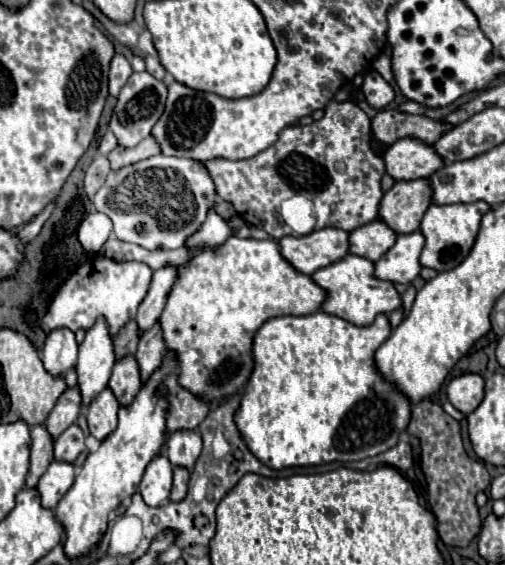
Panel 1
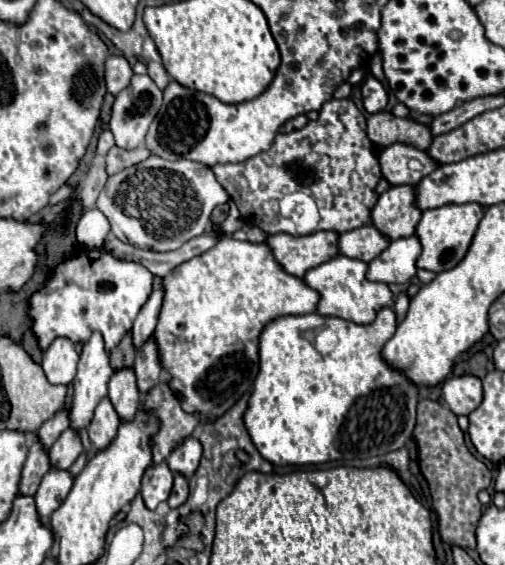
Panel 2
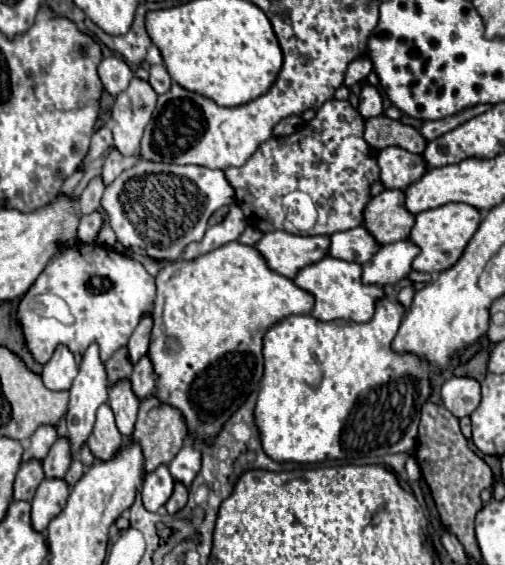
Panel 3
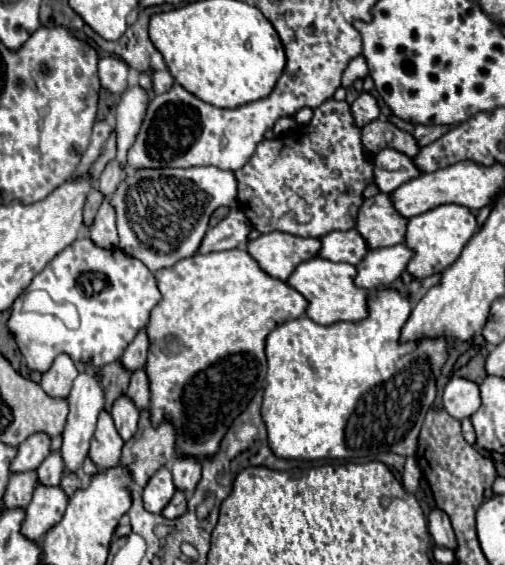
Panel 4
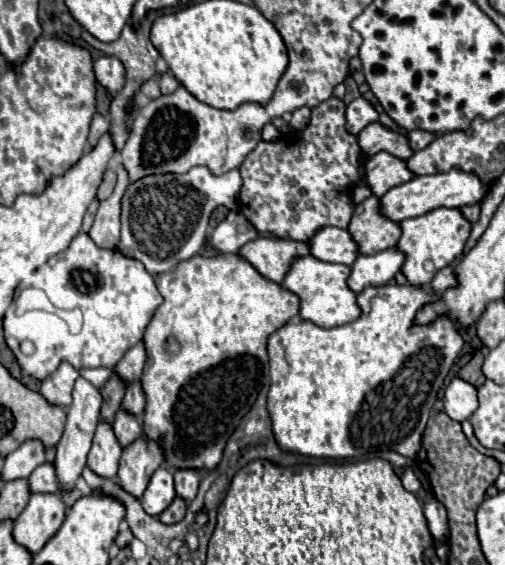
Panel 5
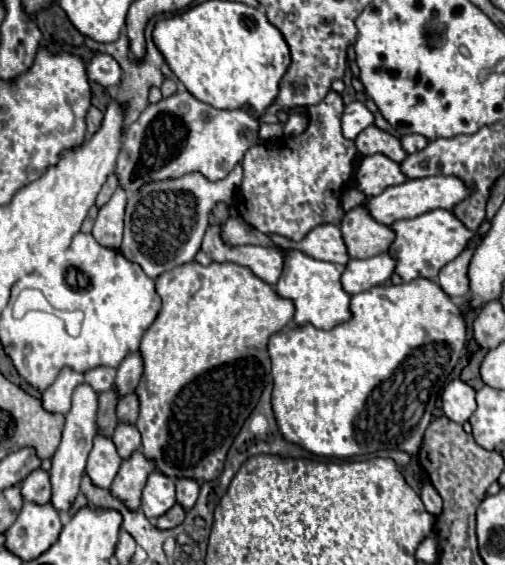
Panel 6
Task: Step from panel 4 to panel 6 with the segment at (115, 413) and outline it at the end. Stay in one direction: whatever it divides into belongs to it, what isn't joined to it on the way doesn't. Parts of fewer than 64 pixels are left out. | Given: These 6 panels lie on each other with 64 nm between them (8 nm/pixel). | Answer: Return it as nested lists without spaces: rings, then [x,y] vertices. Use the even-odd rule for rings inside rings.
[[[120,422],[114,436],[112,436],[112,442],[116,444],[116,450],[118,450],[120,458],[126,460],[128,456],[132,456],[132,452],[140,450],[140,432],[136,430],[134,424]]]

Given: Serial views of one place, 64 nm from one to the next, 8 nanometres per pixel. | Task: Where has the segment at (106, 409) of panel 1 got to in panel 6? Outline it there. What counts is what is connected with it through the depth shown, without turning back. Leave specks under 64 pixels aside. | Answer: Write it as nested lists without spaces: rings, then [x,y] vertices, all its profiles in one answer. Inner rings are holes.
[[[96,436],[94,448],[86,462],[86,474],[90,476],[92,484],[98,488],[110,488],[116,472],[120,470],[122,458],[116,452],[116,446],[110,438]]]

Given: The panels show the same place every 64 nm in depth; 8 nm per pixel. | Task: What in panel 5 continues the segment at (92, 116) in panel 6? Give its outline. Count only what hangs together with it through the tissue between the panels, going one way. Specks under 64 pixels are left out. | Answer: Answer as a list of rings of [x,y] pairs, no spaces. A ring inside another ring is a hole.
[[[94,114],[92,116],[92,124],[90,124],[90,136],[88,136],[88,146],[94,146],[98,142],[98,138],[108,132],[108,120],[102,114]]]

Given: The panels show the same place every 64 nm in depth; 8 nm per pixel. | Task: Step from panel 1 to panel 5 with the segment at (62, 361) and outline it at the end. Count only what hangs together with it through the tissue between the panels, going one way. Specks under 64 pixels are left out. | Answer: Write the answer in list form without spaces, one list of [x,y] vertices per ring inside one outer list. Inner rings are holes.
[[[62,362],[60,368],[42,382],[40,394],[48,400],[48,404],[68,408],[72,404],[72,388],[78,376],[80,374],[76,368],[72,368],[68,362]]]

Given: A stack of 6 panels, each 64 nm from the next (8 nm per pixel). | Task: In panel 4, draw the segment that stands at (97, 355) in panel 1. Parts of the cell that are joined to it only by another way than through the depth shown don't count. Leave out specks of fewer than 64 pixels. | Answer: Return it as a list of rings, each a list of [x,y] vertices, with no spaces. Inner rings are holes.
[[[86,366],[86,372],[78,374],[78,378],[74,380],[72,392],[68,396],[68,404],[70,404],[70,414],[68,414],[68,420],[64,426],[64,434],[62,434],[60,456],[64,460],[64,472],[72,474],[72,472],[78,472],[82,468],[82,464],[88,456],[90,438],[94,436],[96,420],[98,420],[98,414],[102,412],[102,406],[104,406],[104,392],[102,392],[102,386],[94,374],[94,368]]]

